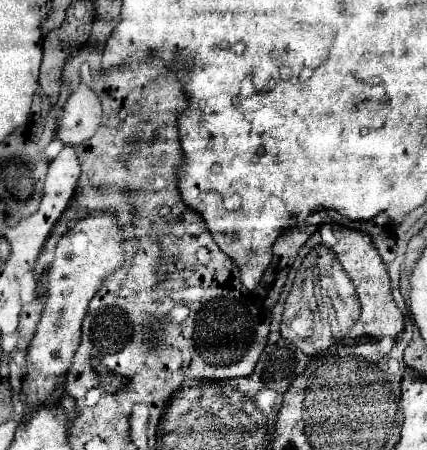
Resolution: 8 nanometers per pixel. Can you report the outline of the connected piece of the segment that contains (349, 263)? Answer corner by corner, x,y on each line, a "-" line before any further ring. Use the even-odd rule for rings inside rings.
331,224
331,228
335,234
335,244
331,246
331,250
337,254
345,272
351,276
359,294
359,302
361,302
361,316
351,328
351,338
363,338
363,336
369,336
369,338
393,336
395,338
403,330
403,312
393,300
391,278
389,278
385,262
379,256
379,250
375,248
373,238
367,232
361,232
349,226

